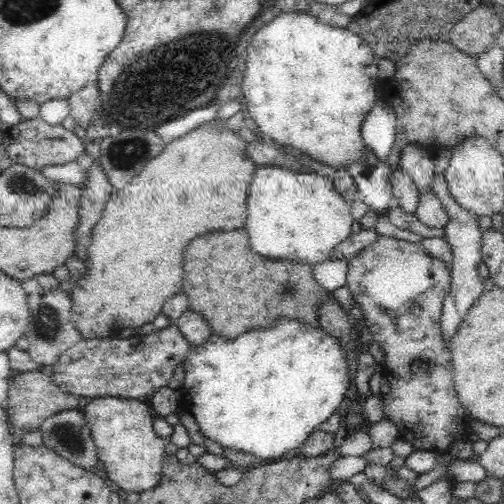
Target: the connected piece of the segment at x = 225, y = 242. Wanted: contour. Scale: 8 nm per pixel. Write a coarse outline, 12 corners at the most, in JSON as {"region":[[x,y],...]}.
{"region":[[246,230],[184,250],[184,294],[212,334],[280,316],[320,327],[308,263],[264,260]]}

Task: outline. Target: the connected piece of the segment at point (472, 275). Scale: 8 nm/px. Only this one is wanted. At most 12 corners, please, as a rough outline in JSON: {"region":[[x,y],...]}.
{"region":[[435,171],[431,190],[444,206],[451,287],[443,302],[442,334],[451,342],[485,291],[479,276],[479,218],[451,196]]}

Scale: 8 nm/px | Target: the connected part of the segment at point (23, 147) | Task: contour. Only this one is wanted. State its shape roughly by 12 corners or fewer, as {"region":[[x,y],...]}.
{"region":[[39,116],[3,130],[14,163],[41,171],[77,160],[82,141]]}

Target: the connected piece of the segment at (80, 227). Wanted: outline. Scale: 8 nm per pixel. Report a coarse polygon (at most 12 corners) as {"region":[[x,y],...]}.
{"region":[[98,160],[79,201],[75,240],[92,236],[114,192]]}

